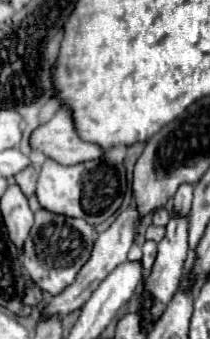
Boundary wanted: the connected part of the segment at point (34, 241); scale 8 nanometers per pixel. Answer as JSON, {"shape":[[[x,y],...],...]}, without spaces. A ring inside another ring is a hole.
{"shape":[[[39,208],[35,212],[35,224],[31,228],[29,238],[25,240],[23,250],[23,266],[31,280],[45,292],[61,294],[89,260],[93,250],[93,226],[81,218],[57,216]]]}

